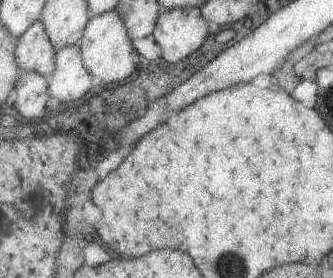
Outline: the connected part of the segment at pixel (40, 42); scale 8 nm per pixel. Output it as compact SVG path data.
M36 21L19 38L17 57L21 70L42 73L51 77L57 67L57 48L48 34L46 25Z

